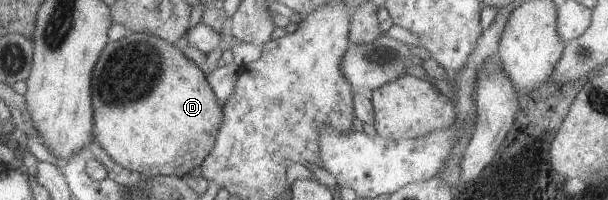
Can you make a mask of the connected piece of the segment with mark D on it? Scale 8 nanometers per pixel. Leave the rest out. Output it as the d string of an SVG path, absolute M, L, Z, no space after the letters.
M138 33L134 42L132 38L109 42L92 70L91 100L94 142L113 162L126 170L140 172L145 178L186 178L214 149L222 125L223 108L208 85L205 73L186 58L176 44L150 34Z

